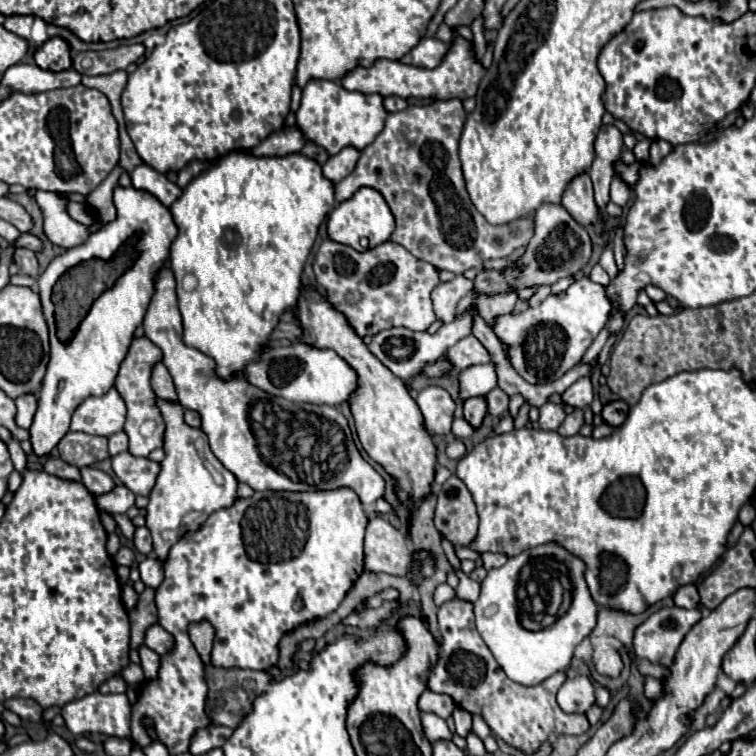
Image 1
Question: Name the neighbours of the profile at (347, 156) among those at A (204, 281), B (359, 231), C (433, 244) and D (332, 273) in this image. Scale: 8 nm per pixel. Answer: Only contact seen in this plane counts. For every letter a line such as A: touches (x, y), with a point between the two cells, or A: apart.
A: touches (325, 177)
B: apart
C: touches (352, 171)
D: apart

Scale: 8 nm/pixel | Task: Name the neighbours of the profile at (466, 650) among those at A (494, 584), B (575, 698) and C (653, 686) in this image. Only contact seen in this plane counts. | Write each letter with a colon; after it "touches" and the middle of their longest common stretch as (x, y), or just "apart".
A: touches (497, 661)
B: touches (560, 707)
C: apart

